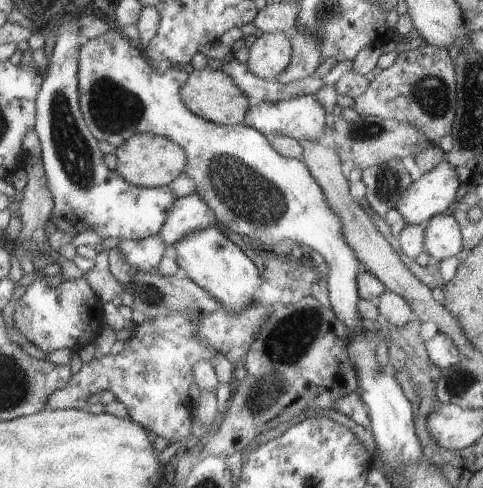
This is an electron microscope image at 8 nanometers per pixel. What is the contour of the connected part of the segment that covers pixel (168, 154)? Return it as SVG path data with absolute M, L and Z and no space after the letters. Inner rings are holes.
M138 133L116 147L116 170L125 180L140 187L164 187L179 178L188 166L188 153L185 148L170 138L152 133Z

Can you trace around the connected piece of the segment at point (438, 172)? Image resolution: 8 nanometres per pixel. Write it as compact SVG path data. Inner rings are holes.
M443 159L433 170L421 175L402 192L396 210L405 224L417 225L453 209L457 190L461 186L459 174Z

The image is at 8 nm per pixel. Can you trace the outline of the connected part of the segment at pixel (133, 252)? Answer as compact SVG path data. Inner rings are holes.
M159 234L149 236L143 240L120 240L117 244L119 256L131 267L145 272L156 272L159 262L170 251Z

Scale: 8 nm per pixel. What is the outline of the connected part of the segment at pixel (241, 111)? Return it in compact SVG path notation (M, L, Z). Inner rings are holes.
M211 64L203 69L190 70L190 76L185 86L181 88L180 94L184 97L189 110L220 125L243 124L249 108L253 105L252 98L236 84L232 76L229 76L216 64Z

